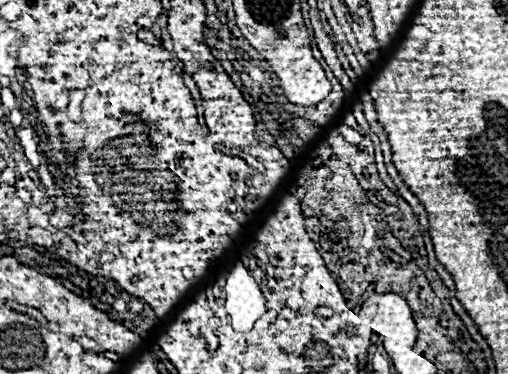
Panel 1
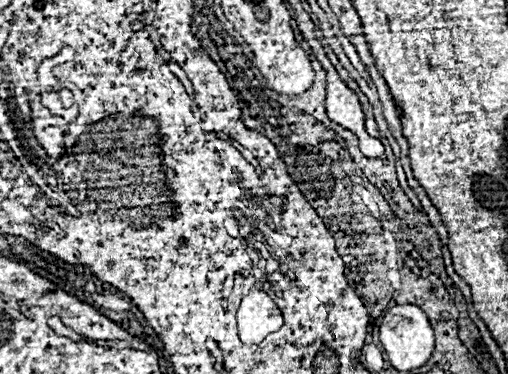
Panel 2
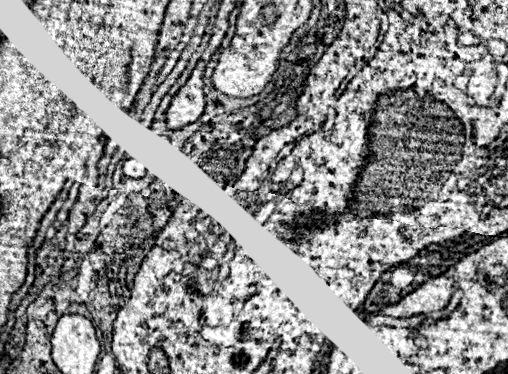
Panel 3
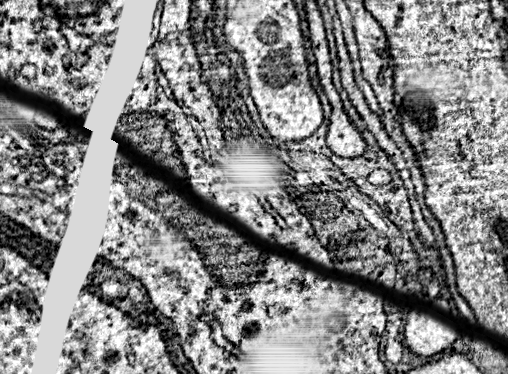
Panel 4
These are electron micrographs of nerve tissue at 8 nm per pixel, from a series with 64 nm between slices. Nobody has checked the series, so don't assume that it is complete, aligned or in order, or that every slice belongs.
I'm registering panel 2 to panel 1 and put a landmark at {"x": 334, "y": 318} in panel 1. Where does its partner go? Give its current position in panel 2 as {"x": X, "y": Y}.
{"x": 334, "y": 313}

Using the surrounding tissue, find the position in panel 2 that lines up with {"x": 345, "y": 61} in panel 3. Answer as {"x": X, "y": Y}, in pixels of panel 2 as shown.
{"x": 185, "y": 63}

